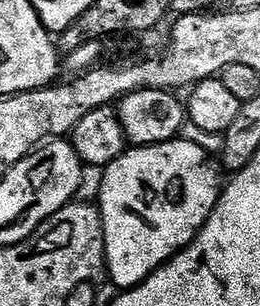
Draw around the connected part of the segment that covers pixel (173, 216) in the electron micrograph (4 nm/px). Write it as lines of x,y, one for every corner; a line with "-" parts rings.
176,137
169,140
168,143
158,143
157,145
149,145
148,147
131,147
124,150
121,157
117,157
110,165
102,168
101,175
103,175
103,184
99,187
99,201
97,200
97,208
100,213
100,221
103,223
104,233
104,253
106,255
106,274
111,274
113,282
119,286
119,289
130,289
138,287
139,284
144,283
151,274
155,272
158,267
168,263
173,256
179,254
184,247
189,246
190,243
198,235
199,231
205,224
207,218
213,213
213,209
219,204
219,197
221,194
221,182
219,183
219,175
221,171
218,166
211,164
211,159
207,156
207,151
199,143
194,143
191,139
183,139
184,137

